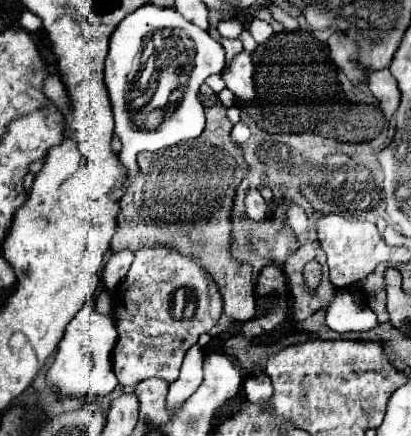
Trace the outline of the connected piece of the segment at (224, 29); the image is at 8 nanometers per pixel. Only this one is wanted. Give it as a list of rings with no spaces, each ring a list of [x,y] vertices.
[[[236,18],[218,24],[220,36],[222,36],[222,38],[228,38],[228,40],[236,40],[242,30],[244,30],[244,22],[240,22],[240,20],[236,20]]]

